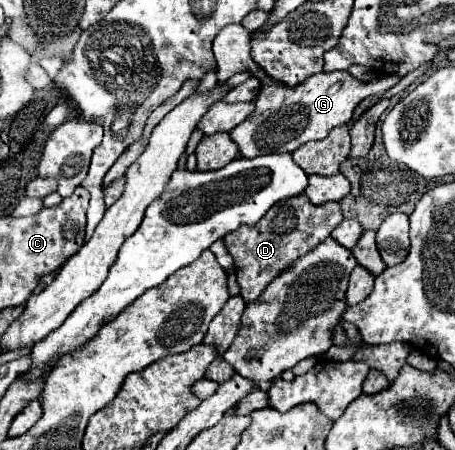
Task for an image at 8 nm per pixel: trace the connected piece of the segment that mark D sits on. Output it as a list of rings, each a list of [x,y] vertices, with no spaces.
[[[298,195],[288,201],[276,203],[258,221],[258,225],[254,227],[244,225],[236,229],[236,233],[228,233],[228,237],[224,237],[224,243],[234,259],[242,299],[246,303],[254,303],[258,295],[272,283],[272,279],[276,279],[298,257],[318,247],[342,219],[344,217],[338,203],[330,201],[324,205],[312,205],[306,195]]]

